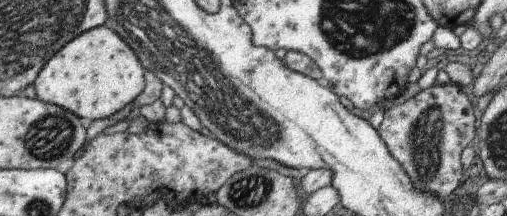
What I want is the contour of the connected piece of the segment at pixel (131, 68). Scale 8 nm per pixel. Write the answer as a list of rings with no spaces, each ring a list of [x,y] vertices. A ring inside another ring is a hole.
[[[105,24],[84,32],[66,44],[47,62],[33,85],[39,99],[63,107],[89,122],[97,118],[111,118],[115,112],[136,102],[138,96],[145,90],[145,77],[145,67],[139,62],[138,53],[115,29]]]

